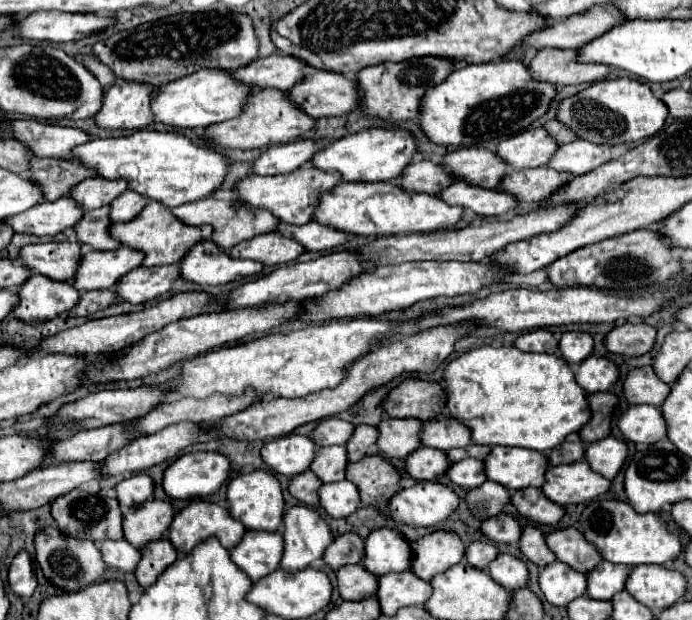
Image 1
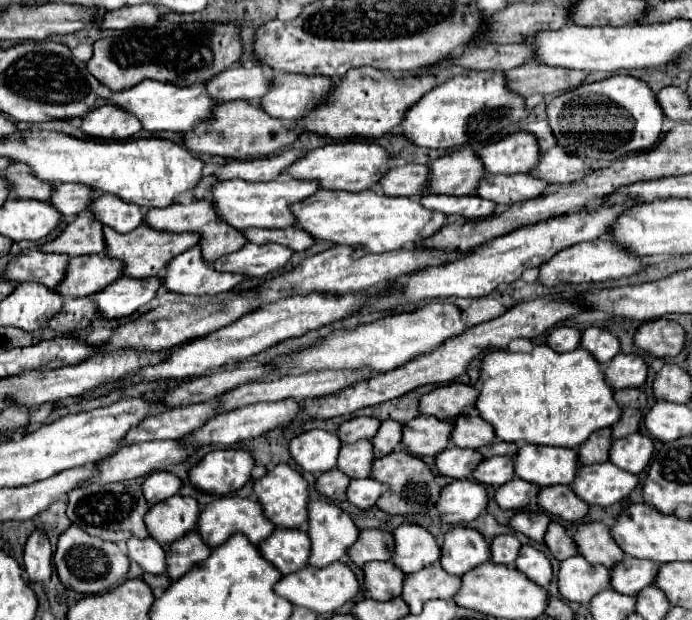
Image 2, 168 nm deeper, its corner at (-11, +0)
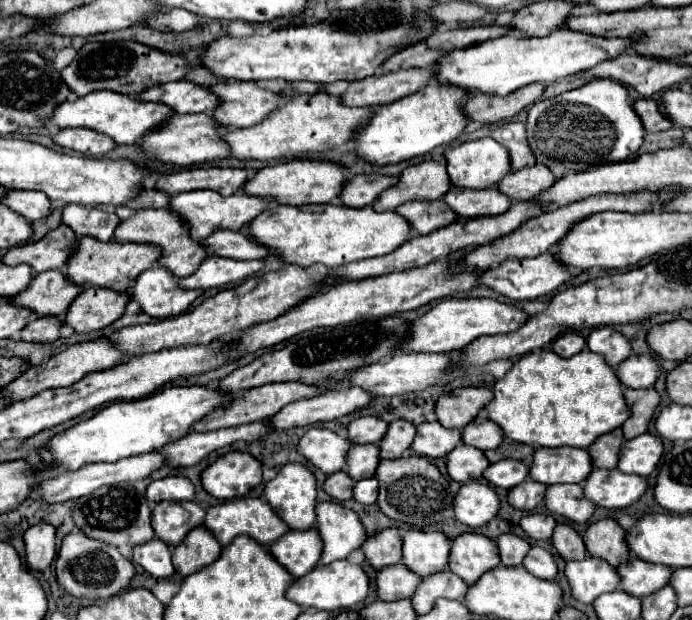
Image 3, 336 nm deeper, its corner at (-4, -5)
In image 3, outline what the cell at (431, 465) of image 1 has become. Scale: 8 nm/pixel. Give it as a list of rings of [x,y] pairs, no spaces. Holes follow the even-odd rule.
[[[459,444],[447,454],[447,474],[455,482],[479,480],[487,466],[489,466],[489,460],[485,458],[485,454],[471,446]]]

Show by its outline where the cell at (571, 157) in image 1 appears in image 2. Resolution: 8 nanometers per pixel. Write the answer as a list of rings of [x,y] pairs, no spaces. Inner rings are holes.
[[[556,145],[540,157],[536,169],[532,169],[530,175],[546,183],[572,183],[582,179],[588,169],[590,167],[580,157],[568,155],[560,145]]]

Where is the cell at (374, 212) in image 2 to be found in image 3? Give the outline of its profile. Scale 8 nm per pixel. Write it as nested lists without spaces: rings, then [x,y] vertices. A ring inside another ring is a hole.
[[[271,204],[249,224],[249,232],[257,242],[273,248],[285,262],[299,266],[311,266],[319,262],[329,268],[339,268],[349,262],[383,256],[397,250],[405,240],[411,238],[413,228],[401,214],[377,212],[371,206],[349,208],[343,204],[325,204],[315,210],[315,204]]]

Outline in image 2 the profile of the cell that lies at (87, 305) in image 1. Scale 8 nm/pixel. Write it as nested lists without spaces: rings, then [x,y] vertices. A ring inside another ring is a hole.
[[[92,297],[64,299],[64,307],[48,321],[48,327],[56,333],[72,335],[88,327],[94,315],[96,315],[96,303],[92,303]]]

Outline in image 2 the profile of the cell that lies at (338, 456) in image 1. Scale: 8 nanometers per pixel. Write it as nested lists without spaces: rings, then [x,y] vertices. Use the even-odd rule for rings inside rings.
[[[356,441],[352,445],[342,445],[338,455],[338,469],[352,479],[370,477],[372,461],[374,461],[372,441]]]

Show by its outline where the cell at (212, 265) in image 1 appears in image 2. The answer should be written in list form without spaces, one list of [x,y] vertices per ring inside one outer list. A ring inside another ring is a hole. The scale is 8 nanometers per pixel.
[[[192,247],[166,265],[162,285],[172,293],[218,295],[232,291],[242,279],[242,275],[220,275],[218,271],[212,271],[212,265],[206,265],[200,259],[200,247]]]

